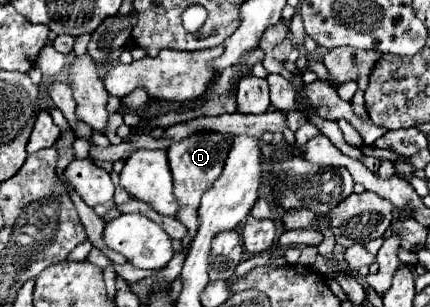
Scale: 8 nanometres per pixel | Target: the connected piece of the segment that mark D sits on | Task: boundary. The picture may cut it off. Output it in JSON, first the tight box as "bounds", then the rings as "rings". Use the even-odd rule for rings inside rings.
{"bounds":[167,130,231,248],"rings":[[[213,130],[193,132],[193,134],[189,134],[187,138],[183,138],[179,142],[171,142],[171,146],[167,148],[169,166],[171,166],[171,172],[173,172],[173,188],[175,188],[175,196],[177,196],[179,204],[181,204],[177,220],[181,220],[189,230],[187,238],[183,240],[185,248],[189,246],[189,240],[197,232],[197,208],[199,208],[201,196],[219,178],[219,174],[223,172],[223,164],[227,160],[229,150],[231,150],[229,134],[213,132]]]}

